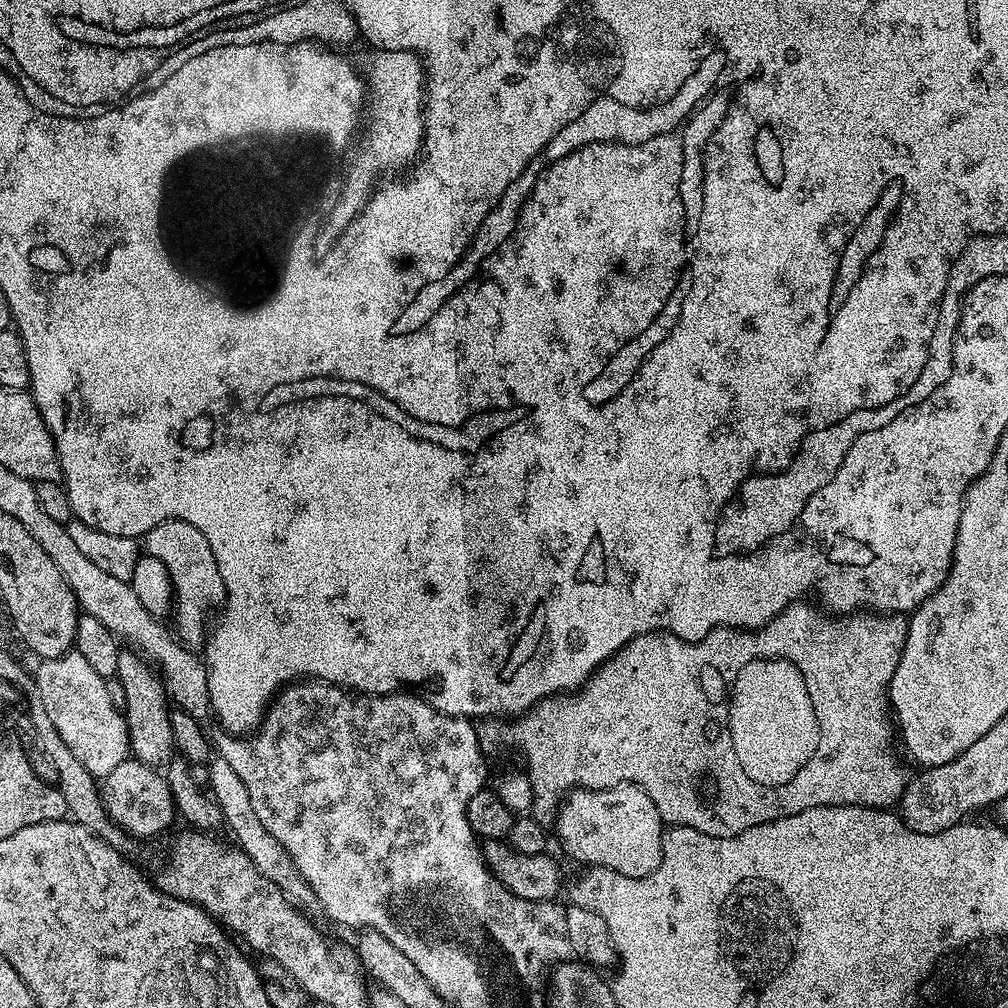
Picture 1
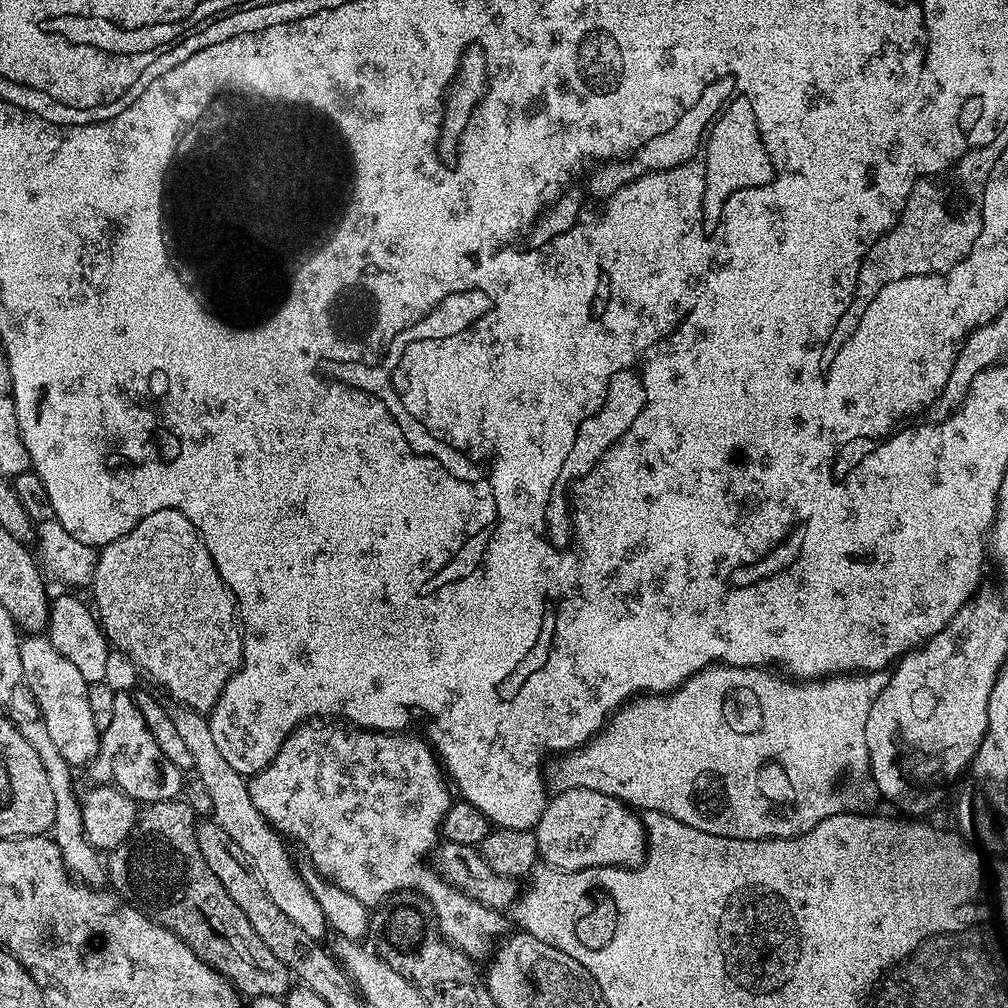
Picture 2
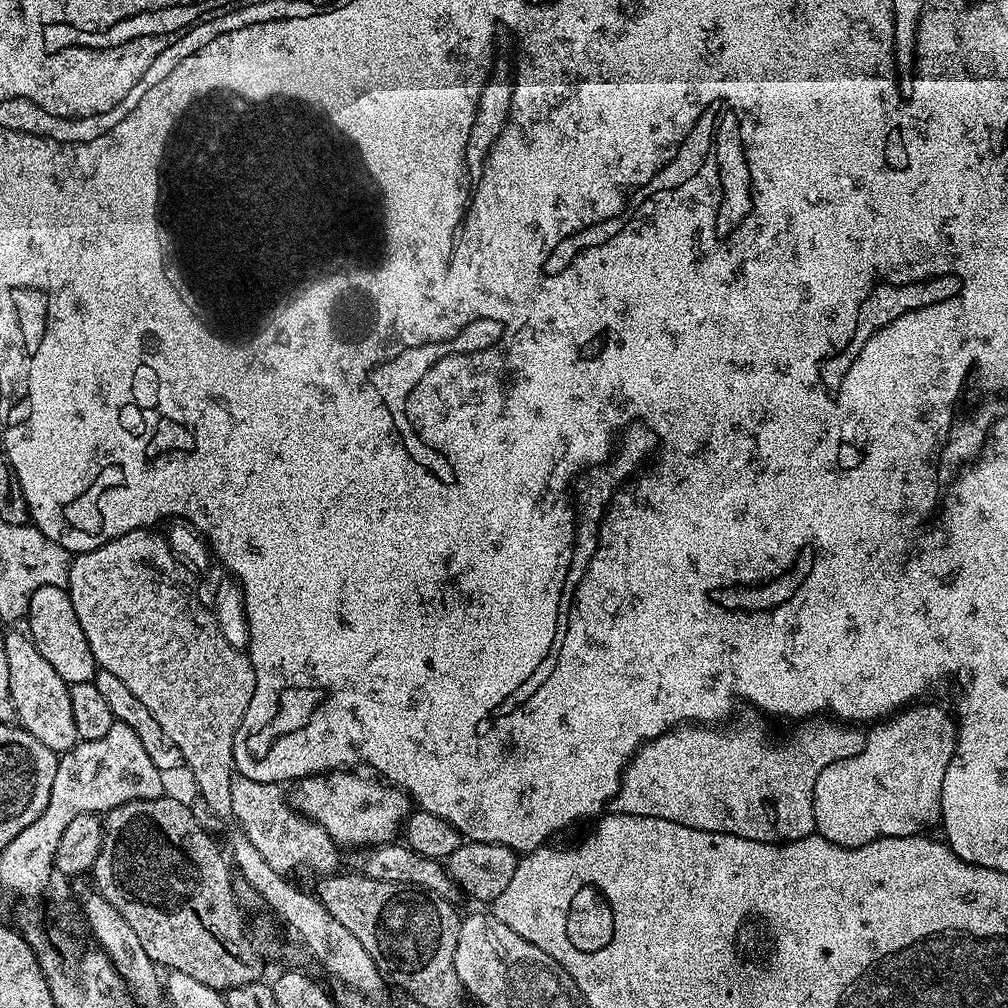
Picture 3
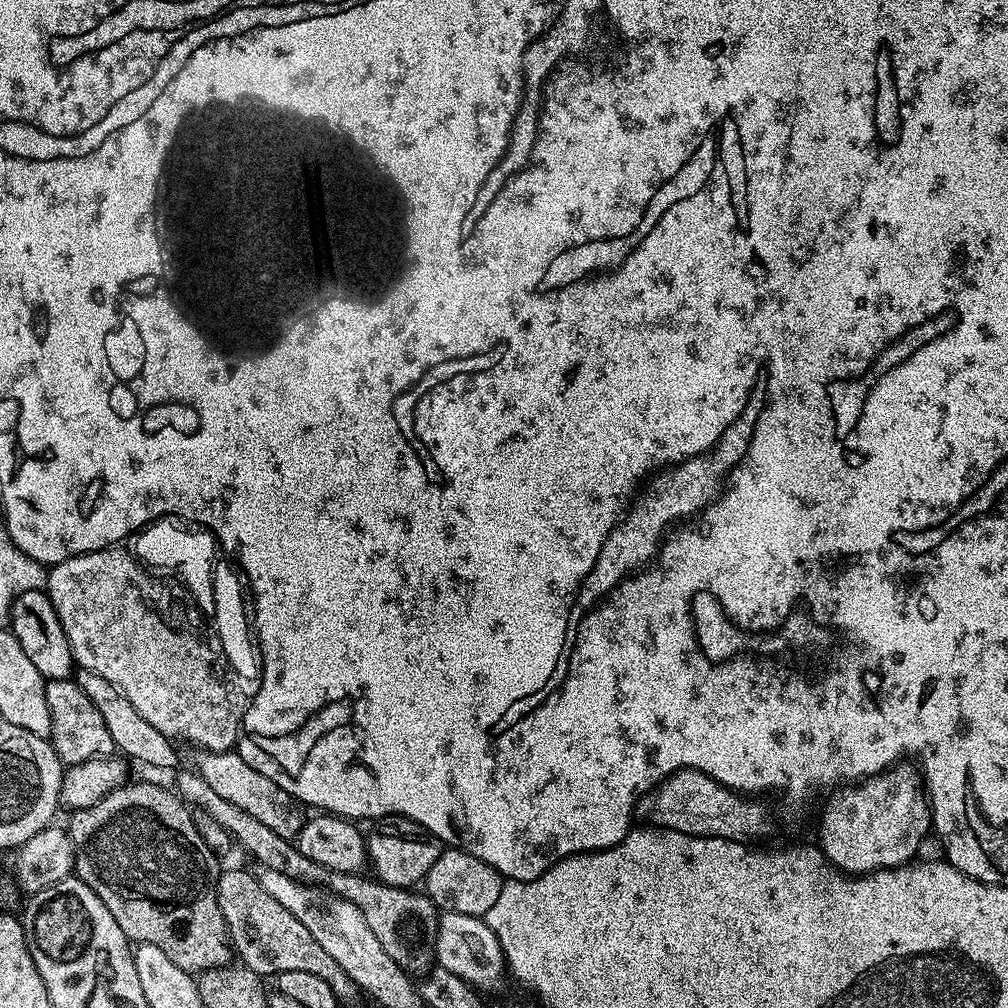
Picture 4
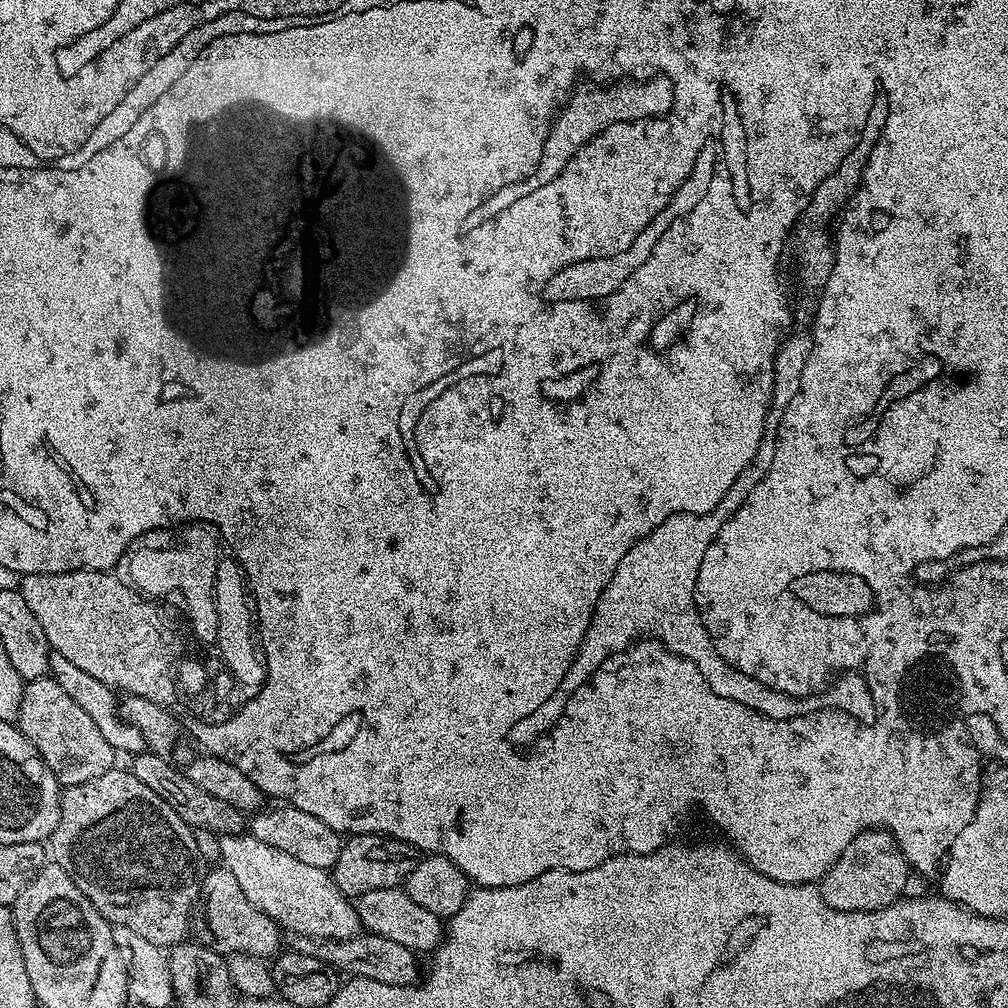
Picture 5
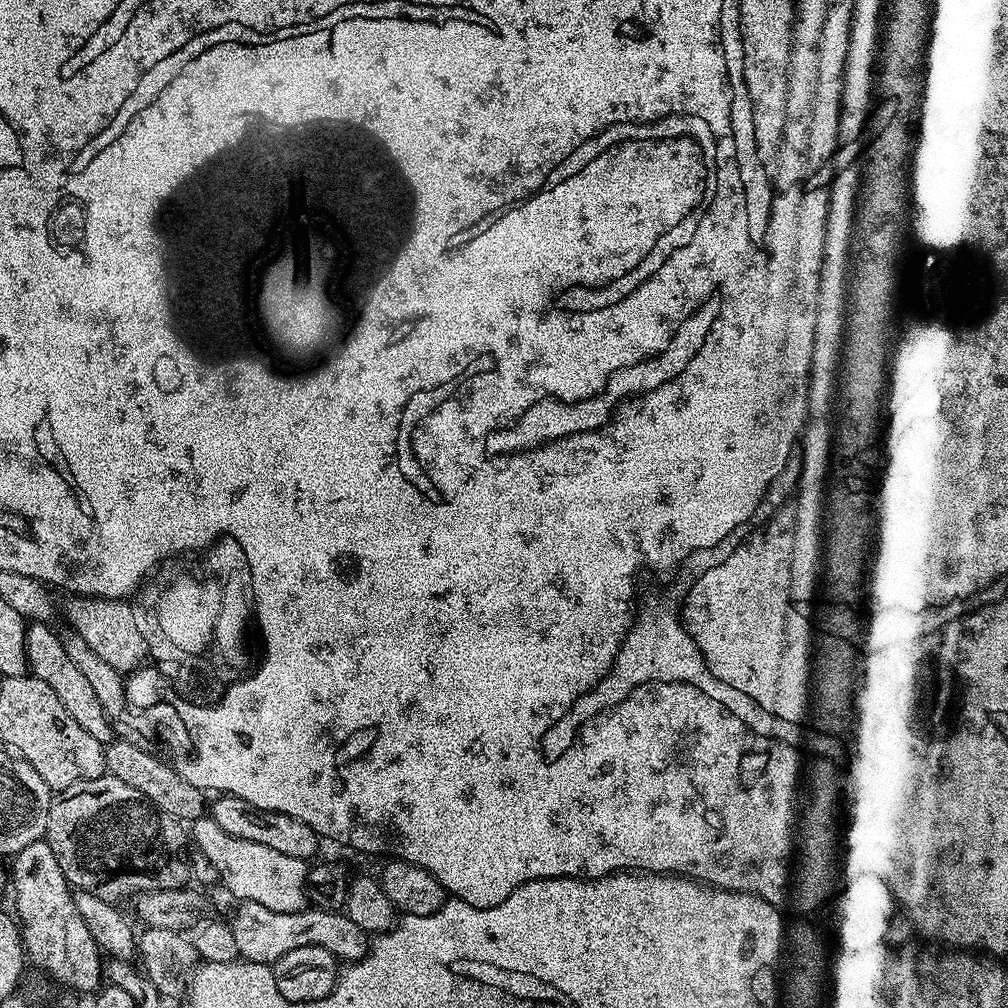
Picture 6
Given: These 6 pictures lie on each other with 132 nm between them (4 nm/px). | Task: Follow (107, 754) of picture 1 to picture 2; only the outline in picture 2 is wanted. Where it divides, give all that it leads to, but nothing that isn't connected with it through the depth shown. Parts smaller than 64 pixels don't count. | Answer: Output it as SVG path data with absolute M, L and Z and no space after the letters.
M28 634L21 639L23 687L40 707L38 716L44 720L51 741L58 746L62 757L72 766L87 765L96 757L100 745L100 731L94 726L94 714L90 711L88 683L78 674L77 668L67 658L54 650L47 635Z

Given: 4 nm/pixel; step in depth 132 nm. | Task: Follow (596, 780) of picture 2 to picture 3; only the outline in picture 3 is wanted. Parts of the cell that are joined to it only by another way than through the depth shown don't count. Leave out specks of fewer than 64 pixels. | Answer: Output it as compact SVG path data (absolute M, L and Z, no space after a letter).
M812 718L807 722L801 723L799 725L800 728L796 733L793 734L792 737L789 738L788 744L767 744L764 741L764 736L759 732L756 728L751 728L748 724L740 724L737 728L728 728L725 732L716 732L720 730L713 730L708 726L681 726L679 728L672 729L671 732L665 732L664 735L659 736L657 740L648 740L640 749L632 756L631 760L628 761L627 764L624 765L624 774L620 778L620 788L616 792L616 796L612 799L612 803L610 805L611 811L621 812L622 814L638 814L639 816L645 816L646 818L666 818L666 822L678 822L682 826L690 826L694 830L706 830L707 832L721 832L722 834L734 834L738 838L746 838L747 840L753 840L754 842L762 842L763 844L783 844L790 840L801 840L802 838L806 838L807 836L813 835L816 832L816 823L814 822L814 802L812 799L814 798L814 782L818 778L818 774L822 774L822 770L826 770L827 768L831 768L840 763L841 760L845 760L846 758L854 758L858 753L864 749L864 742L866 739L865 733L861 731L859 727L849 726L844 722L837 722L832 718Z

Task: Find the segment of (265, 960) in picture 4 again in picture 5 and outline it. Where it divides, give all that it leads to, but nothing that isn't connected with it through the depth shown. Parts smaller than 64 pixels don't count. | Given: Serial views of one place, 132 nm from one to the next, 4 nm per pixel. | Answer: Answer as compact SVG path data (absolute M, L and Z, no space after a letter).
M213 868L216 869L209 876L207 873L203 877L200 898L194 905L194 915L190 920L195 939L221 954L250 954L263 960L275 957L282 948L280 925L262 914L262 910L258 910L258 906L254 906L254 902L250 902L246 894L242 894L242 886L238 886L234 874L230 874L228 868Z

